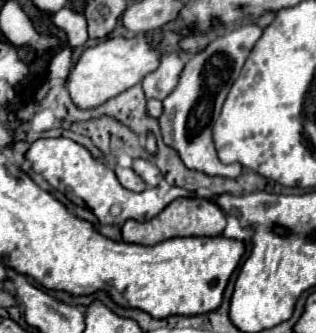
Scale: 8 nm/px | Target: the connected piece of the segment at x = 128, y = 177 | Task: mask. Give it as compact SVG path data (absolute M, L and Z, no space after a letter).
M117 166L115 168L115 174L117 174L117 178L119 178L119 182L127 188L127 190L133 190L133 192L143 192L147 186L145 186L145 182L131 170L131 168L121 168L121 166Z

